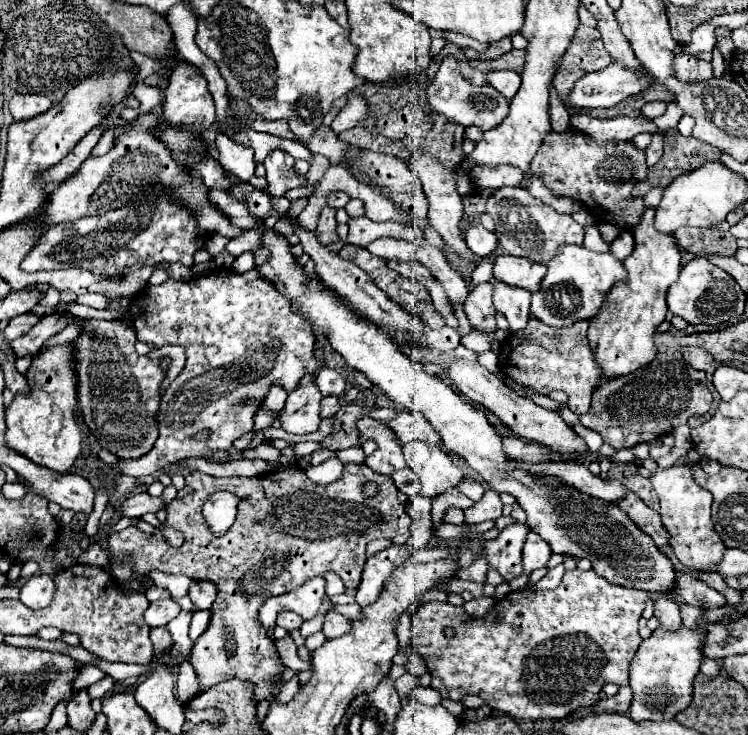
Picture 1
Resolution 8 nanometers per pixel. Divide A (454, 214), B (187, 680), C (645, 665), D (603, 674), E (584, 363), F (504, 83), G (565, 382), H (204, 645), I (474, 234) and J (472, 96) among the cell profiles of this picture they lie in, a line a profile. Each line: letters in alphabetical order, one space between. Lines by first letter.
A
B
C
D
E G
F
H
I
J

